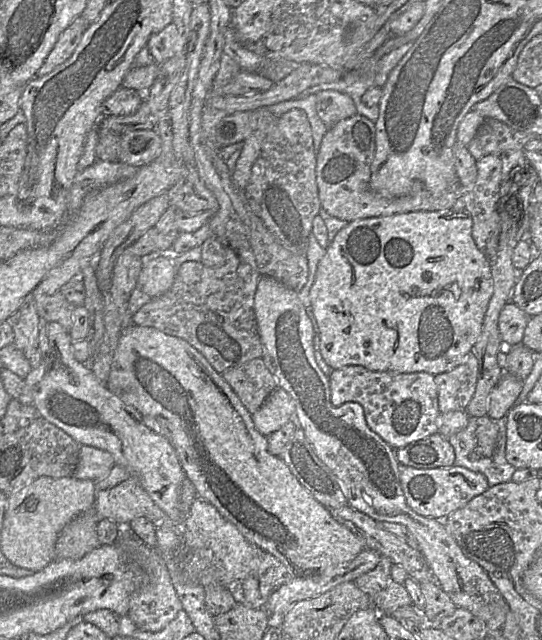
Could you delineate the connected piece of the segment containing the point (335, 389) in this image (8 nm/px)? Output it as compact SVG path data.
M352 365L335 369L329 376L330 400L334 407L346 402L359 403L369 428L378 434L393 449L405 447L423 440L438 431L438 392L434 376L426 372L395 373L370 371L362 366Z

